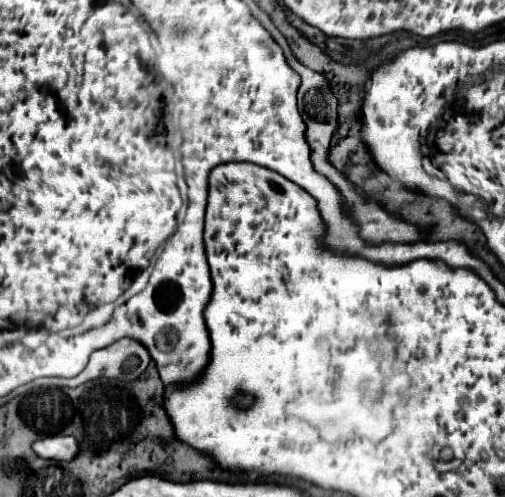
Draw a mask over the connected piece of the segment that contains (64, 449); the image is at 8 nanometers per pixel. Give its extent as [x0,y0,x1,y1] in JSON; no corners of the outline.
[33,436,79,462]

